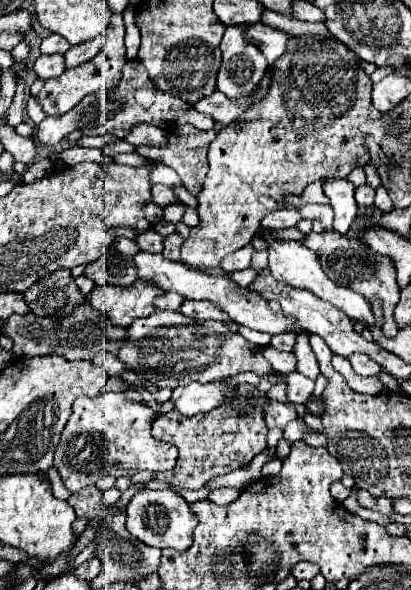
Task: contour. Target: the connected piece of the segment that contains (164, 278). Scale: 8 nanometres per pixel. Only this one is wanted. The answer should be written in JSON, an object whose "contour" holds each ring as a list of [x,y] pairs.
{"contour":[[[144,250],[136,252],[132,260],[134,260],[134,266],[136,266],[136,272],[138,272],[140,280],[146,280],[150,284],[154,282],[158,288],[162,288],[166,292],[168,290],[178,292],[180,296],[190,298],[190,300],[210,300],[214,306],[218,306],[226,314],[230,314],[230,318],[236,324],[248,326],[248,328],[258,330],[258,332],[268,332],[268,334],[278,334],[278,332],[286,332],[286,330],[294,330],[296,334],[302,332],[294,324],[294,320],[290,320],[290,316],[284,316],[282,312],[280,314],[270,312],[268,300],[262,300],[260,296],[254,296],[254,292],[250,292],[248,288],[240,288],[238,284],[230,282],[224,276],[208,276],[208,274],[204,274],[200,270],[194,270],[194,268],[188,268],[184,264],[170,262],[162,254],[150,254],[150,252],[144,252]]]}

